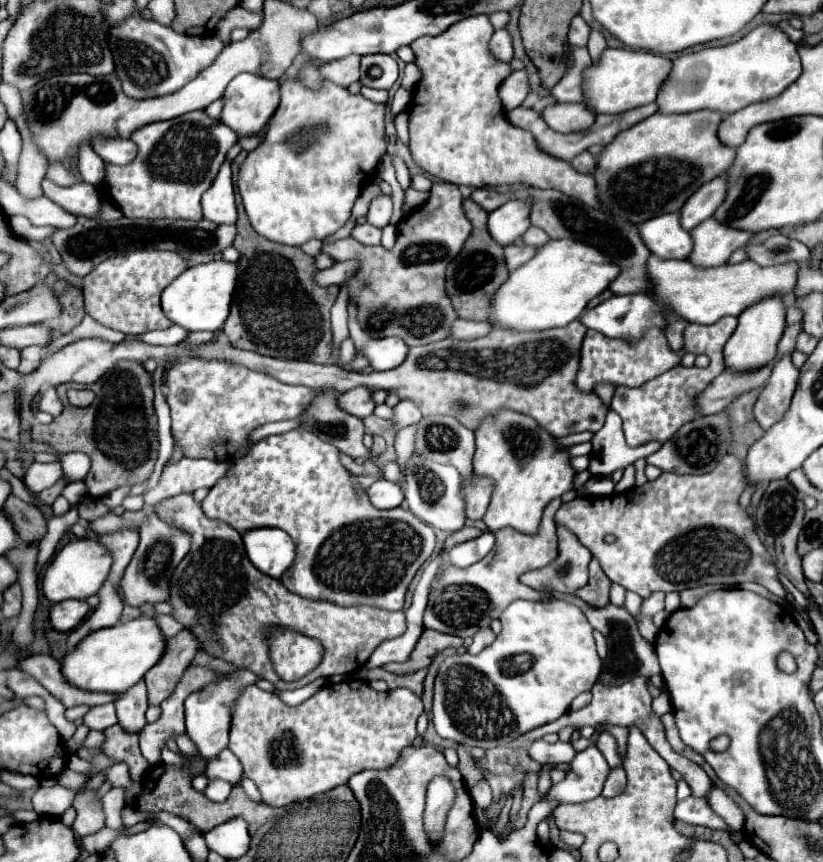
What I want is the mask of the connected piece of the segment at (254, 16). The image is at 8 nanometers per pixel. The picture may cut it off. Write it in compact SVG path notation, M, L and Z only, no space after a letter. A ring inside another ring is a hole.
M236 7L232 9L216 27L216 37L228 45L228 37L230 37L230 31L236 29L236 27L248 27L248 29L256 29L258 25L262 23L262 13L250 13L242 7Z

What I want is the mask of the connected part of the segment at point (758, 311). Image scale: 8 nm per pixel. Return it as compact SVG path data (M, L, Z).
M766 297L764 301L756 301L756 305L750 305L748 309L744 309L744 313L740 313L738 327L724 345L726 365L742 371L766 365L776 353L776 345L784 333L784 327L786 327L784 297Z

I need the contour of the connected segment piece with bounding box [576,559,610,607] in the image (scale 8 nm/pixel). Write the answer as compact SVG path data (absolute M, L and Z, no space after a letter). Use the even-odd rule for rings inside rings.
M592 559L590 563L590 581L586 587L578 589L576 595L580 599L584 599L586 603L594 605L594 607L602 607L608 603L608 591L610 591L610 581L608 577L604 577L600 563L596 559Z

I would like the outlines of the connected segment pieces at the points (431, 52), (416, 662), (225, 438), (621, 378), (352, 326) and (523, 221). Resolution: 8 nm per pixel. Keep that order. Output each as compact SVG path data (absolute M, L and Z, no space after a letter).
M472 15L456 25L450 25L444 33L436 37L420 37L410 47L416 53L416 65L422 69L422 79L414 91L410 111L410 153L412 159L430 175L450 181L456 185L472 185L472 187L498 187L510 183L526 183L530 187L540 189L558 189L568 197L580 199L582 203L600 209L600 201L596 195L596 185L590 175L578 173L570 163L554 159L542 153L528 131L512 127L502 111L502 103L498 99L498 85L510 75L510 65L496 61L488 51L488 41L494 29L488 21L488 15Z
M424 629L424 633L420 635L410 659L406 663L388 663L384 665L386 671L390 673L416 673L424 667L428 667L432 663L432 659L442 653L448 647L460 647L462 639L456 635L446 635L440 631L432 631L432 629Z
M192 357L192 361L178 361L168 369L166 385L172 415L172 435L184 457L226 461L234 453L248 447L250 433L256 427L272 423L276 419L270 417L270 411L278 411L278 421L284 421L286 409L288 413L304 413L304 409L312 403L312 395L316 397L316 391L304 385L296 385L296 389L290 389L292 385L256 379L256 373L258 371L230 361L212 363L204 361L202 357Z
M658 327L648 329L638 341L630 343L626 339L614 339L604 337L598 331L588 331L580 349L580 369L576 375L576 387L584 393L594 391L596 383L612 383L614 387L640 387L642 383L654 379L656 375L676 367L682 357L674 357L674 353L668 349L664 331Z
M348 305L349 336L354 341L356 351L368 359L370 367L374 371L388 371L398 367L408 353L408 347L400 337L384 337L384 339L372 339L370 333L356 323L356 306Z
M508 201L488 217L490 237L502 245L512 245L530 227L530 207L524 201Z

